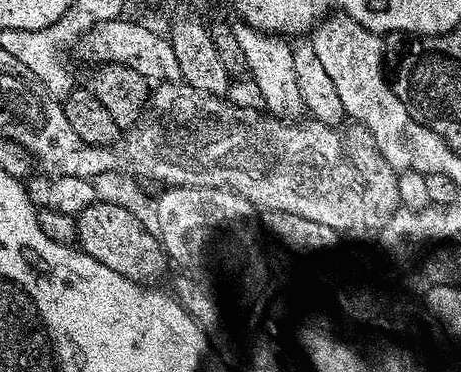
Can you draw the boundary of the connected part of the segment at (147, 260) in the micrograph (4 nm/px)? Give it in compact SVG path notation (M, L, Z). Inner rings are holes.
M96 200L89 207L83 207L75 220L81 252L91 255L91 259L99 259L103 267L119 271L119 275L138 283L153 283L167 266L165 249L158 236L147 231L143 223L135 219L126 208Z

